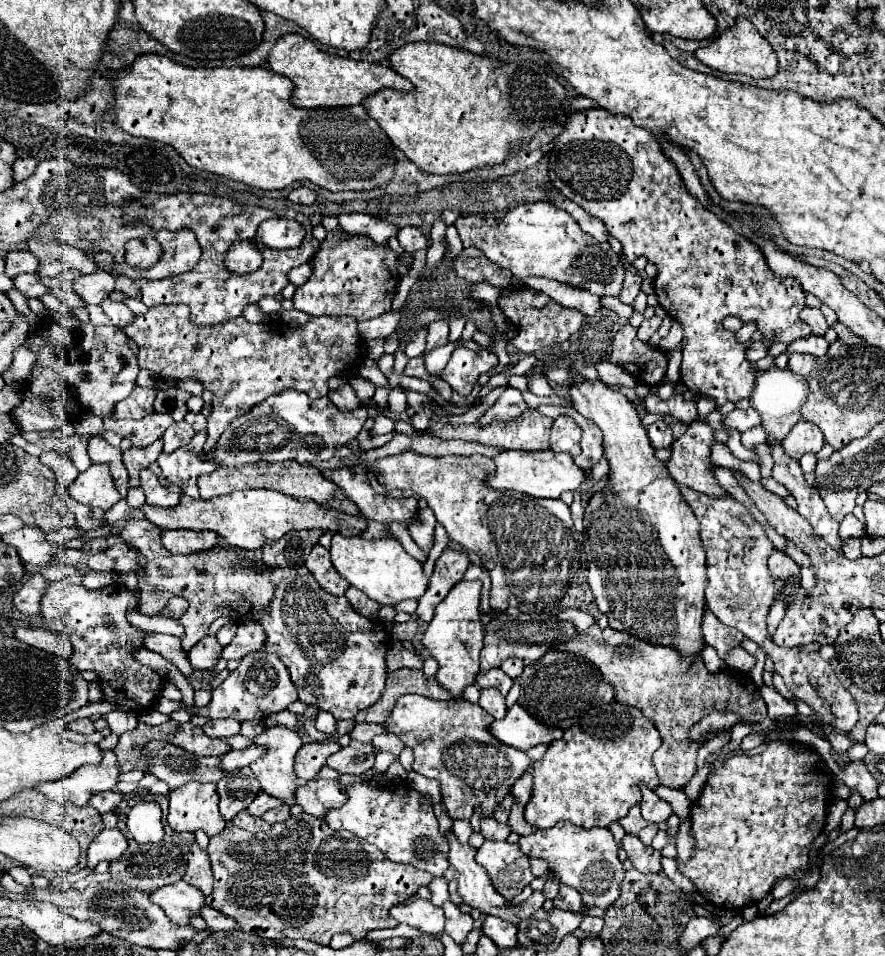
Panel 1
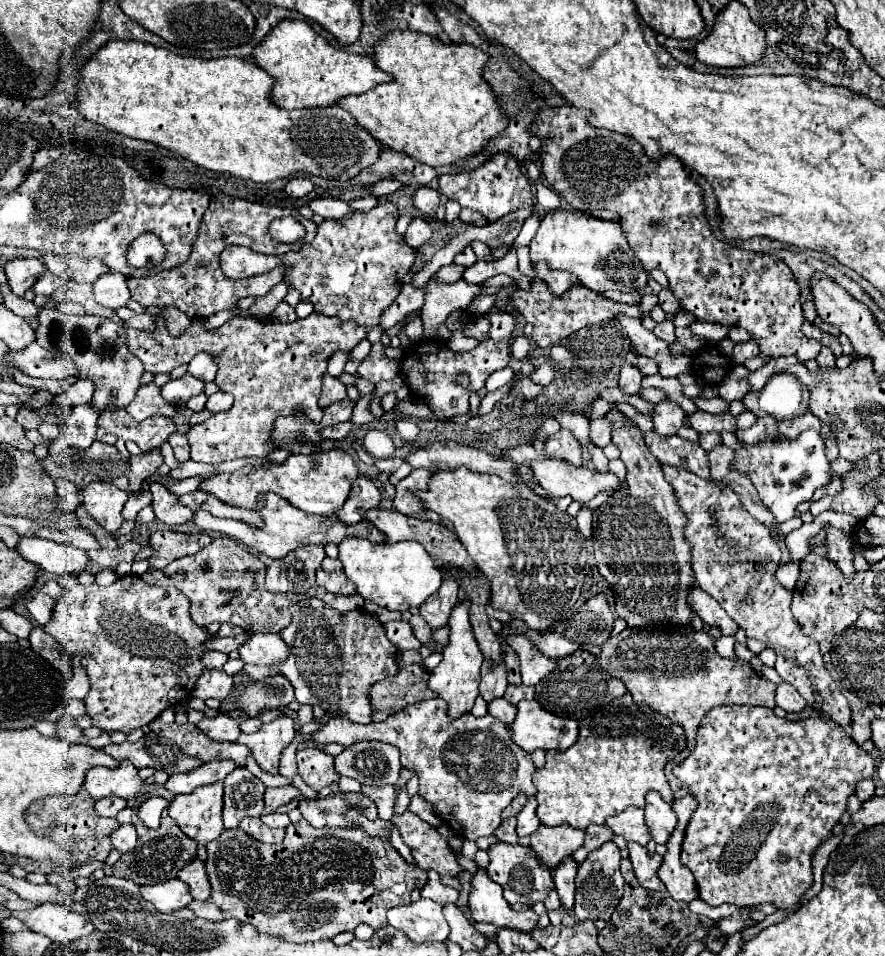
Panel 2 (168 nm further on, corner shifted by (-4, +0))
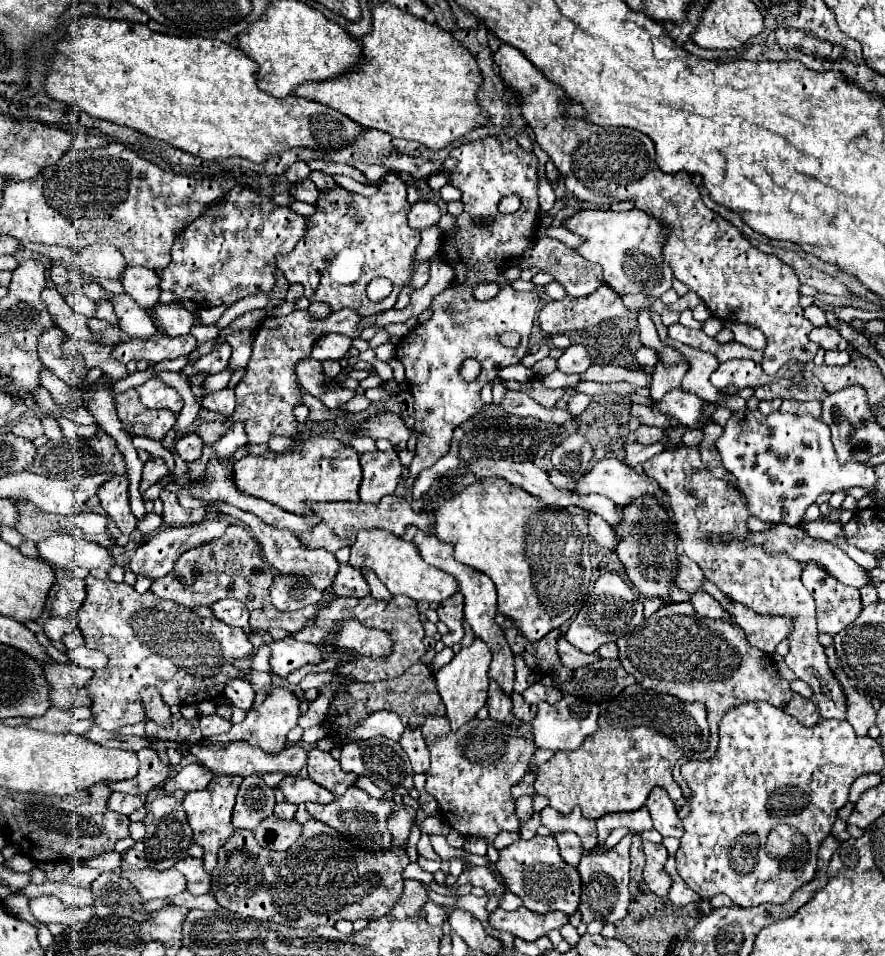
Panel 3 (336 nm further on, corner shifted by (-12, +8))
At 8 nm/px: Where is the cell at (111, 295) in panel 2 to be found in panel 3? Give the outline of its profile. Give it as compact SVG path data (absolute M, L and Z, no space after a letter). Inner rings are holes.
M128 267L122 275L122 285L140 307L154 307L160 303L160 277L152 269Z

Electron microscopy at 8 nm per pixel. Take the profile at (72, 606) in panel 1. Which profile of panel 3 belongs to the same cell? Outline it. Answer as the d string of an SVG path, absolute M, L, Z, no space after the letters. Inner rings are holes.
M92 575L86 577L88 585L88 599L80 611L74 613L80 629L86 637L86 647L98 649L108 655L108 665L102 669L102 675L94 675L88 681L88 691L92 697L92 713L94 723L106 731L116 731L124 725L134 725L146 719L144 705L138 699L138 689L144 685L154 685L160 689L162 699L166 705L192 705L206 699L216 699L224 693L224 685L228 679L246 679L244 671L234 665L236 659L250 661L252 643L248 635L238 629L222 623L220 619L202 619L192 609L176 605L172 601L158 599L152 591L144 595L136 593L134 587L126 583L112 583L110 579L94 579Z

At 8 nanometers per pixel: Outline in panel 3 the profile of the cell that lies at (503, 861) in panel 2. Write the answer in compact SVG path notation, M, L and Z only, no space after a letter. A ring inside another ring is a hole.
M552 835L548 837L534 837L530 841L516 841L510 847L500 851L500 859L496 863L498 873L502 875L508 891L518 895L524 901L524 907L528 907L534 913L550 913L550 911L562 911L566 915L572 915L578 911L582 883L580 873L576 867L564 863L560 857L558 843Z

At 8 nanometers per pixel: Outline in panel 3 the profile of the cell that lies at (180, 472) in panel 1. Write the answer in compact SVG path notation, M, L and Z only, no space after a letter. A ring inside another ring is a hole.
M214 503L214 505L210 505L210 507L218 509L218 511L226 513L226 515L230 515L230 517L240 519L246 527L250 527L252 535L258 539L258 543L260 543L260 547L262 547L264 559L266 559L280 575L302 577L308 585L312 585L312 587L318 589L318 591L326 591L326 589L332 585L332 579L336 577L336 571L338 571L338 561L336 561L336 557L334 557L332 553L328 553L328 551L324 551L324 549L306 549L306 547L302 547L300 539L296 539L292 533L274 529L274 527L262 523L260 519L256 519L256 515L244 513L244 511L236 509L236 507L230 507L228 503Z

